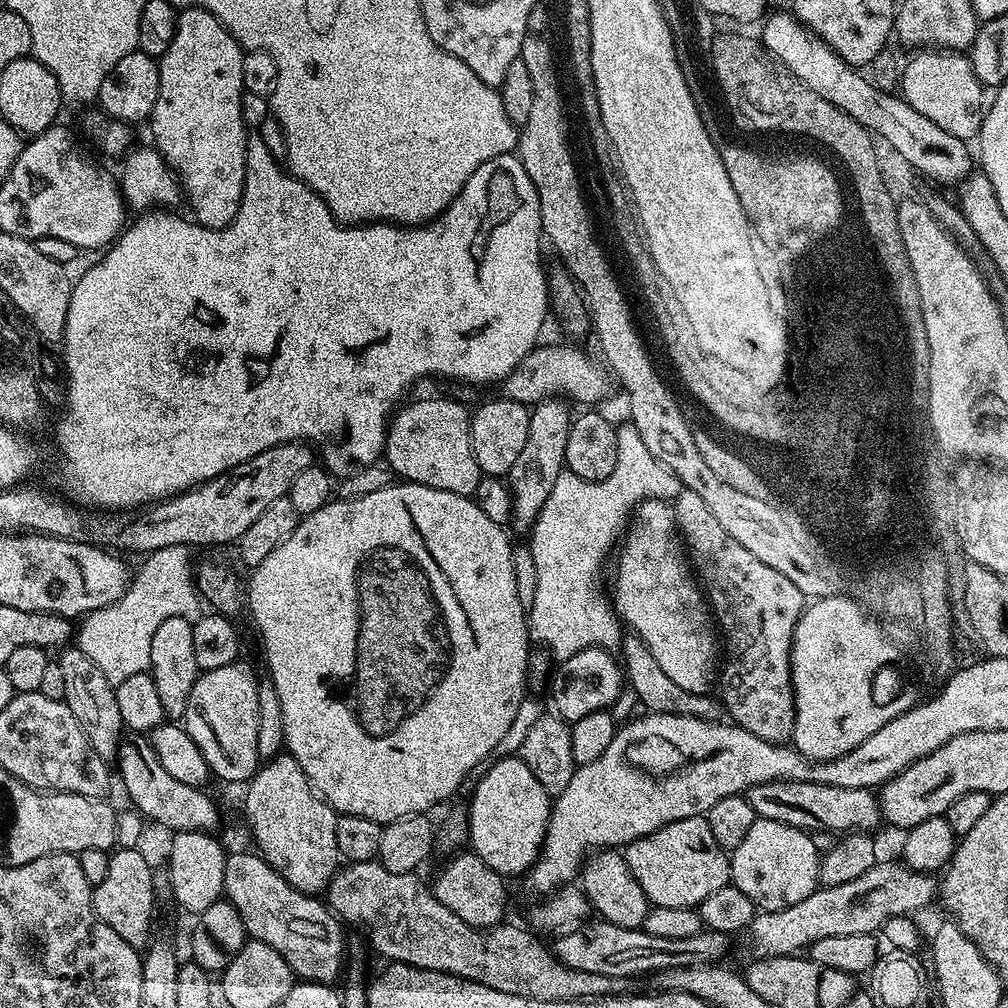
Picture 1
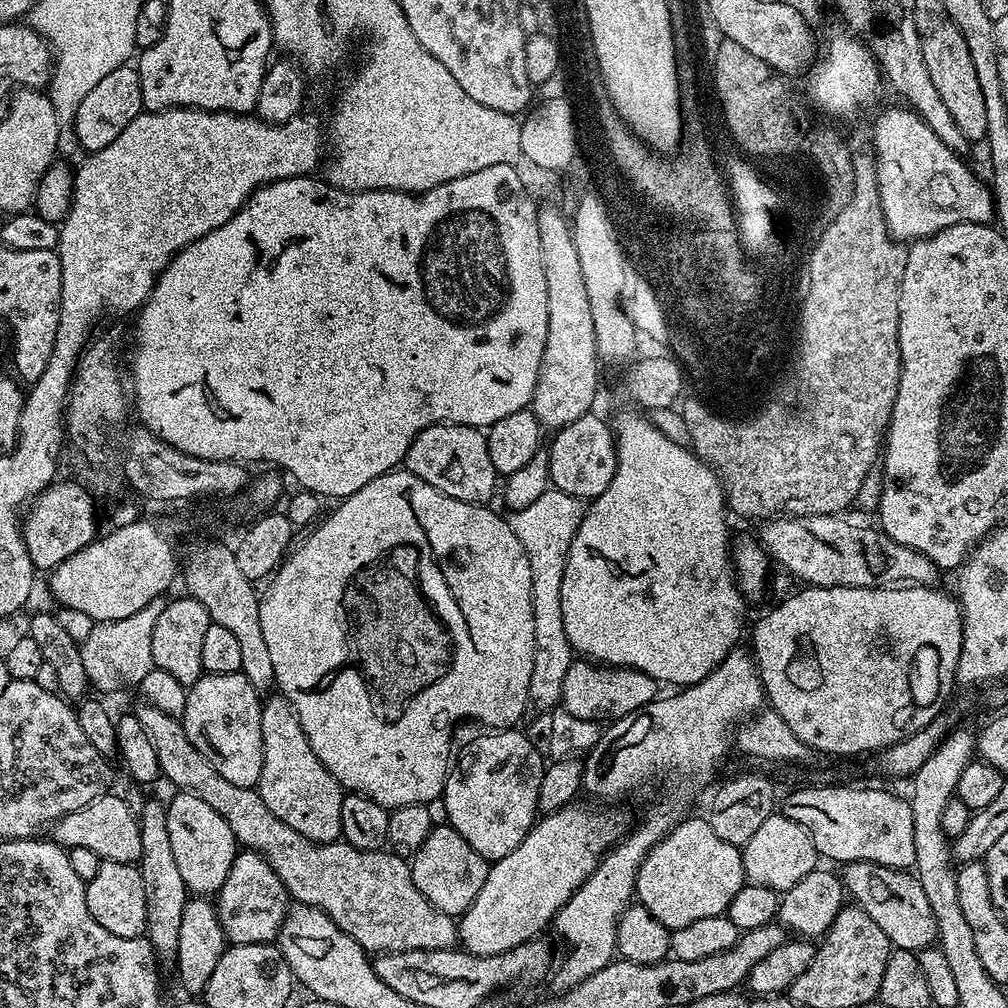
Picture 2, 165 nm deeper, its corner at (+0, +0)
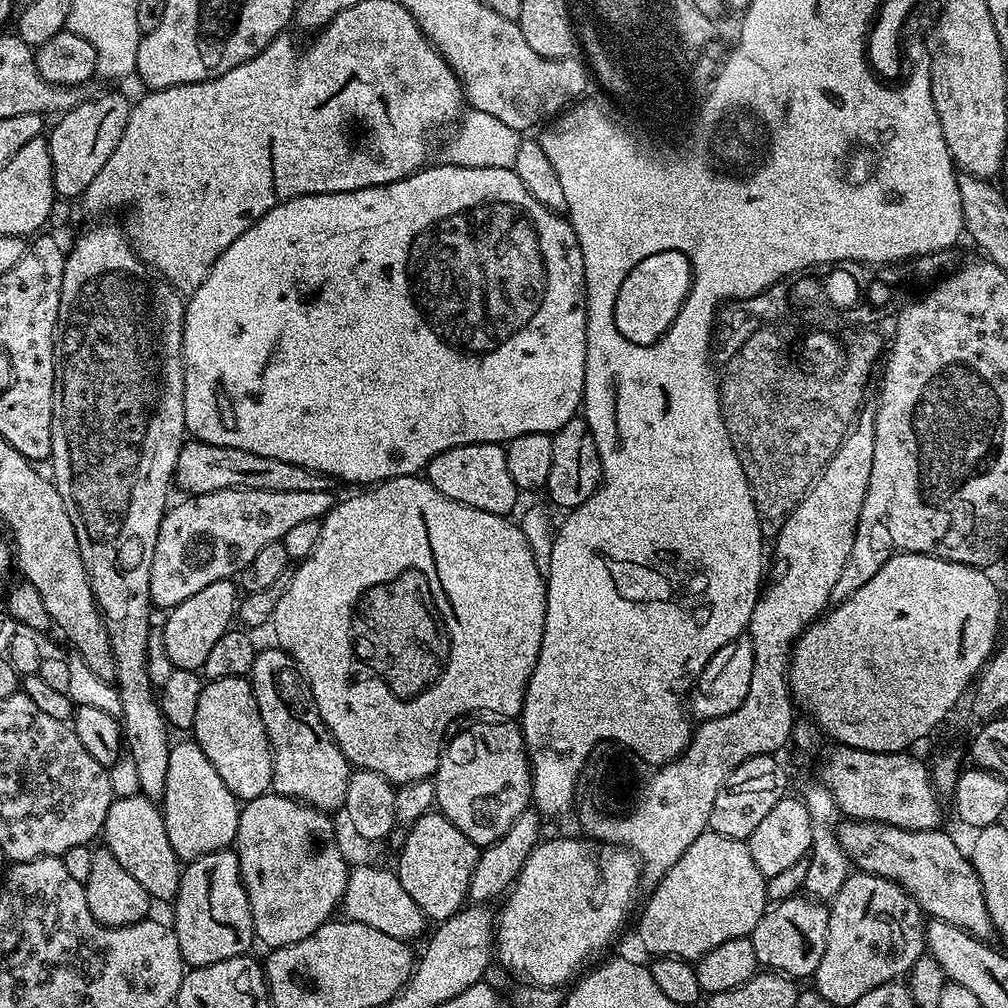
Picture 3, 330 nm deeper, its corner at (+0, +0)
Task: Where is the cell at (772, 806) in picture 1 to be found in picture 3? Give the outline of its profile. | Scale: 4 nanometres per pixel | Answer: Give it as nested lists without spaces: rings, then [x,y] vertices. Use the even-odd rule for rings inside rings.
[[[847,818],[841,819],[835,829],[842,850],[859,871],[893,880],[920,903],[931,919],[950,922],[982,941],[993,935],[982,882],[978,882],[978,874],[965,849],[963,852],[952,841],[950,833],[940,828],[915,832],[873,820]]]

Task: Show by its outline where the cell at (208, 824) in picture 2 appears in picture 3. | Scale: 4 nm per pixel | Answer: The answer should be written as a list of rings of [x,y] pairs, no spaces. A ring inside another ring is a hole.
[[[187,739],[172,745],[162,801],[166,838],[170,838],[170,846],[174,846],[174,854],[182,862],[231,849],[236,842],[242,807],[226,782],[222,782],[218,770],[210,766],[210,758],[202,754],[195,739]]]

